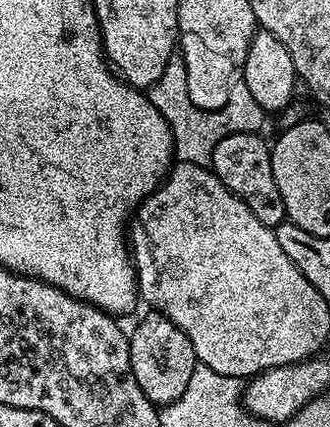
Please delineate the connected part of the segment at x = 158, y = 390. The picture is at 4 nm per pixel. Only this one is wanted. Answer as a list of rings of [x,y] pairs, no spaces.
[[[148,312],[148,315],[130,330],[128,339],[130,348],[130,368],[134,372],[134,380],[138,380],[138,388],[142,388],[144,395],[158,408],[170,405],[182,392],[186,392],[186,383],[189,382],[194,368],[198,365],[194,344],[164,314]]]

